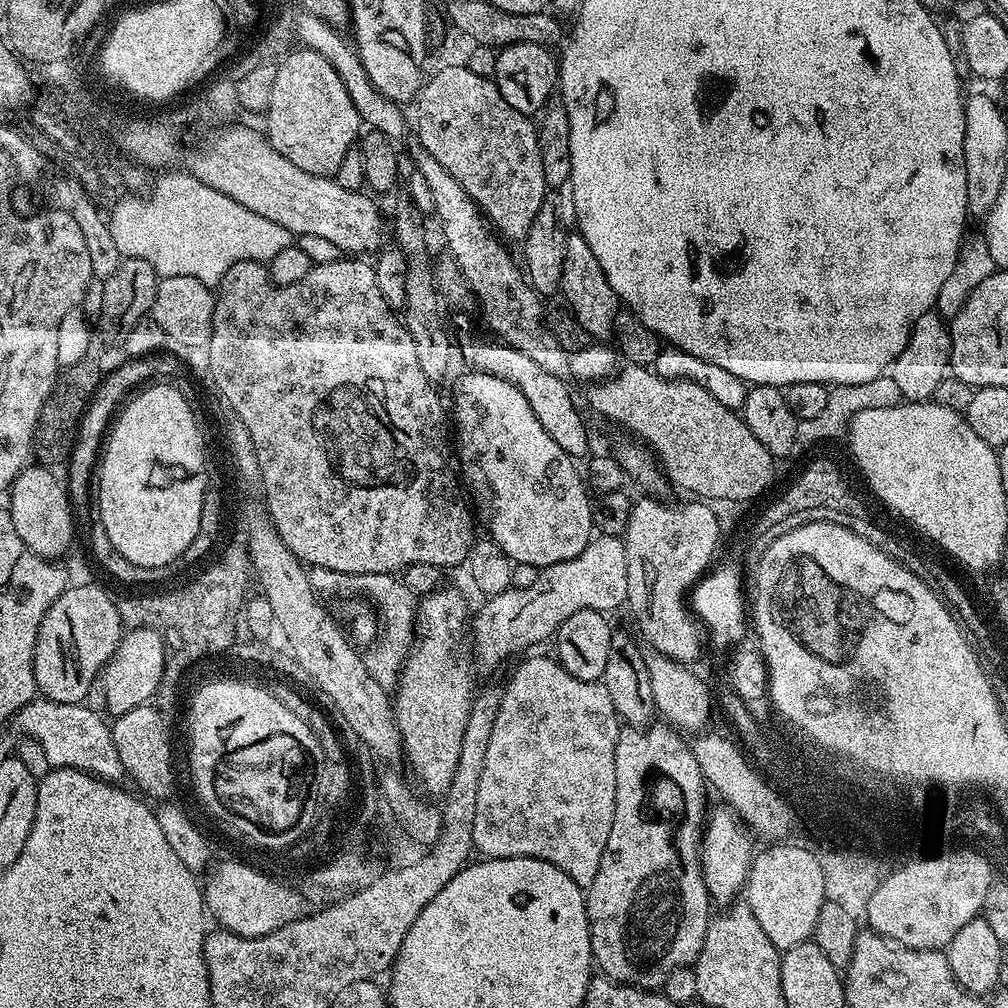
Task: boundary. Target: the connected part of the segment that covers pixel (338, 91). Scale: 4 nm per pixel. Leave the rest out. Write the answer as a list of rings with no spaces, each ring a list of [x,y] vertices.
[[[301,47],[299,51],[289,51],[285,60],[276,64],[274,95],[266,113],[266,135],[274,150],[286,162],[294,162],[298,170],[335,177],[342,158],[346,158],[361,135],[360,115],[334,66],[314,50]]]

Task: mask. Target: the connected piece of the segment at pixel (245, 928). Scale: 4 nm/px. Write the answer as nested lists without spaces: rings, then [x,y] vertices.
[[[224,864],[214,874],[211,887],[202,890],[207,911],[217,920],[219,927],[233,932],[242,938],[262,938],[290,922],[298,911],[297,897],[284,891],[280,885],[272,884],[264,875],[258,876],[252,871],[234,864]]]

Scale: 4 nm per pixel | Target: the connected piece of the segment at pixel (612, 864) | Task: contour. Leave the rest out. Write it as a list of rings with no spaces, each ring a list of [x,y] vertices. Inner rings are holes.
[[[656,722],[641,730],[629,727],[621,731],[614,750],[614,780],[616,789],[614,798],[614,826],[610,826],[610,838],[606,838],[606,850],[602,854],[602,862],[598,862],[598,874],[594,874],[594,882],[586,890],[588,901],[588,925],[590,926],[590,946],[595,967],[600,968],[605,977],[615,980],[617,984],[628,984],[632,988],[645,990],[663,989],[664,983],[681,968],[695,965],[698,954],[702,950],[702,942],[706,938],[706,930],[710,919],[708,904],[710,897],[704,881],[704,869],[700,863],[700,846],[702,829],[706,823],[706,807],[704,808],[704,788],[706,781],[698,766],[698,758],[694,758],[692,745],[675,727]]]

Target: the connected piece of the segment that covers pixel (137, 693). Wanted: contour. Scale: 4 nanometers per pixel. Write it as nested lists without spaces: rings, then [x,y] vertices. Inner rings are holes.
[[[143,626],[129,627],[120,638],[116,653],[108,659],[102,675],[106,686],[106,709],[113,717],[126,714],[126,710],[134,710],[138,706],[149,703],[155,697],[160,686],[161,673],[168,658],[165,648],[164,633],[158,628]]]

